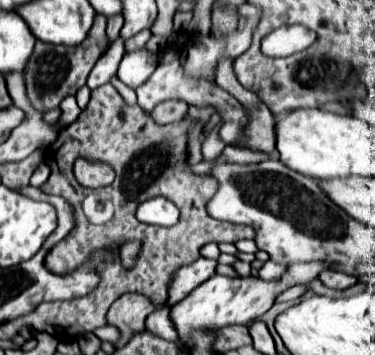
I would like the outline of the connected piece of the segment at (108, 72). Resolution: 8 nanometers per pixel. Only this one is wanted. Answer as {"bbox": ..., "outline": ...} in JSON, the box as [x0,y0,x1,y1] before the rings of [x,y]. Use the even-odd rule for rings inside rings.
{"bbox":[88,38,124,90],"outline":[[[116,38],[110,44],[108,52],[104,54],[104,58],[98,60],[96,70],[90,72],[90,76],[88,76],[88,88],[94,90],[94,88],[98,88],[102,84],[108,84],[116,76],[116,70],[118,70],[118,64],[120,64],[122,56],[124,56],[124,40]]]}

